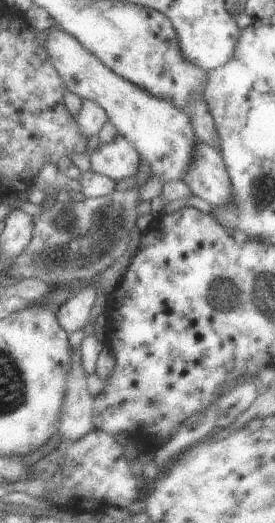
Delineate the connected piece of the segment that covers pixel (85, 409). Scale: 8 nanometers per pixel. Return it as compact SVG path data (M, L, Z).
M72 348L71 351L73 352L73 359L67 380L67 393L63 404L63 412L58 420L60 420L60 436L74 442L74 440L80 440L82 436L86 436L88 432L94 430L94 414L92 414L93 397L88 393L85 384L88 372L83 368L83 365L80 365L81 354L75 352Z

